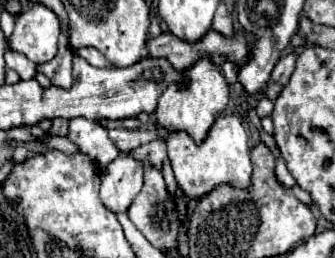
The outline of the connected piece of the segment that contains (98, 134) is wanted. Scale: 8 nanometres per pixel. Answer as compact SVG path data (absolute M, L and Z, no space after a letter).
M76 117L70 121L68 129L68 137L78 145L78 149L100 163L100 167L106 167L118 157L120 151L116 143L108 137L108 129L104 129L98 121Z

